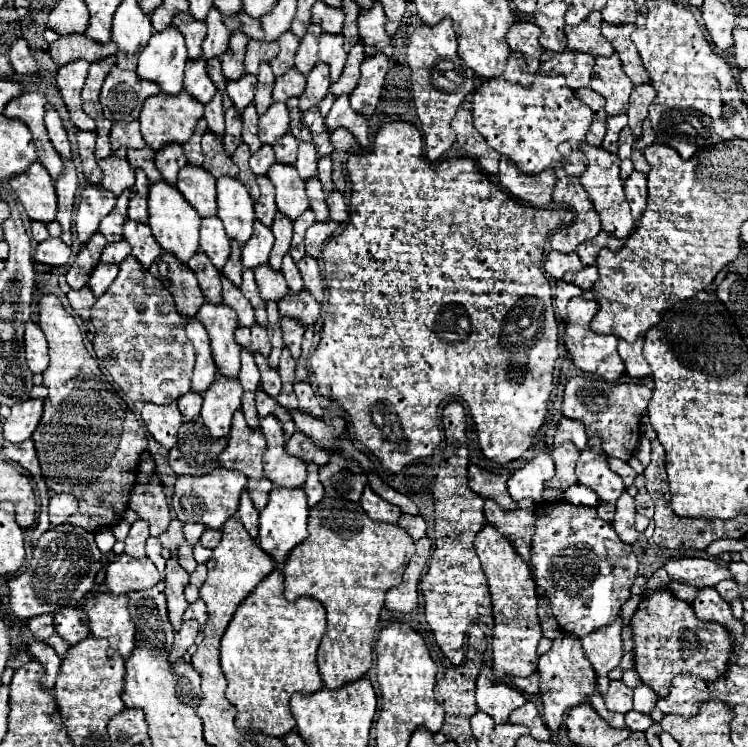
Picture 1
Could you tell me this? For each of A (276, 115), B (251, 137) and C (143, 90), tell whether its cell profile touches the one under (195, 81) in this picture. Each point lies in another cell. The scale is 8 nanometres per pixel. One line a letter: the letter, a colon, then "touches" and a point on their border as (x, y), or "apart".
A: apart
B: apart
C: apart

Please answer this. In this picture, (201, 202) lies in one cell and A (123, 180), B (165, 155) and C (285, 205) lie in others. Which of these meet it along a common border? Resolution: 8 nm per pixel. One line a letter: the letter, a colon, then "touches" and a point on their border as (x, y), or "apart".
A: apart
B: touches (178, 172)
C: apart

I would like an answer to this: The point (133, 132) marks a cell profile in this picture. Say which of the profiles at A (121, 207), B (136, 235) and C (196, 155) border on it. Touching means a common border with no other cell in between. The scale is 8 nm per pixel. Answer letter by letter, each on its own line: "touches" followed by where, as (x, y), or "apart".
A: apart
B: apart
C: apart

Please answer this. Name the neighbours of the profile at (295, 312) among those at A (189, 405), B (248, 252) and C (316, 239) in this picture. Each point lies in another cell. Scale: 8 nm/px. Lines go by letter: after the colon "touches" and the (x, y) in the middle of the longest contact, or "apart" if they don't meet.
A: apart
B: apart
C: apart

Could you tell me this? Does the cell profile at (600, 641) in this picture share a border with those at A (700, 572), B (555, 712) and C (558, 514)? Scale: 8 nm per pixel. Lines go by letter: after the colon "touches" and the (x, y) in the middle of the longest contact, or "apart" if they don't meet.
A: apart
B: touches (590, 663)
C: touches (600, 628)

